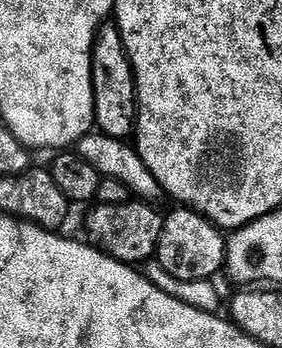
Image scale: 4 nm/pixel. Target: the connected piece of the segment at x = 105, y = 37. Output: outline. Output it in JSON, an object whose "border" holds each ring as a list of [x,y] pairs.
{"border":[[[104,21],[95,33],[91,49],[91,79],[93,80],[93,104],[95,105],[95,126],[98,133],[110,138],[130,139],[135,132],[135,73],[129,56],[123,47],[119,27],[114,21]]]}

